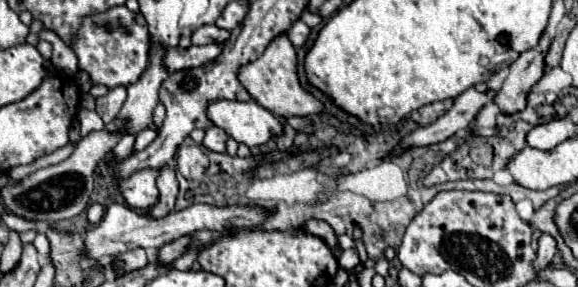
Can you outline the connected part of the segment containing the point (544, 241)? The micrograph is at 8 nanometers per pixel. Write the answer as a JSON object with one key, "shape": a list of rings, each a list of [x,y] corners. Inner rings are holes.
{"shape":[[[541,235],[541,237],[537,239],[537,243],[539,243],[537,257],[535,257],[535,261],[533,261],[531,265],[533,265],[535,271],[541,271],[541,269],[545,269],[545,267],[551,265],[551,259],[553,259],[553,255],[555,255],[557,251],[555,251],[555,241],[553,241],[549,235]]]}

